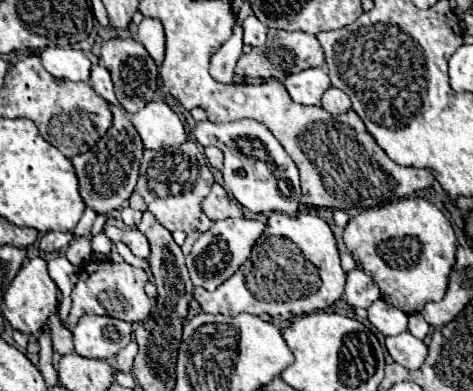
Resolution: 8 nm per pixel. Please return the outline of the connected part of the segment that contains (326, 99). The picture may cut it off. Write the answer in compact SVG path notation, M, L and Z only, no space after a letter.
M330 87L322 97L322 107L332 115L342 115L342 113L352 109L352 103L350 103L350 99L344 91L340 91L336 87Z

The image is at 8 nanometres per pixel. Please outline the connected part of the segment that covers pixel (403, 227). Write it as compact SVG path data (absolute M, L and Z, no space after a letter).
M406 197L398 201L390 201L384 205L370 207L356 217L344 229L342 235L350 253L362 263L362 269L374 277L382 291L382 299L404 313L412 315L424 309L428 301L440 301L448 289L448 275L454 265L456 255L456 235L450 221L430 203L423 198Z

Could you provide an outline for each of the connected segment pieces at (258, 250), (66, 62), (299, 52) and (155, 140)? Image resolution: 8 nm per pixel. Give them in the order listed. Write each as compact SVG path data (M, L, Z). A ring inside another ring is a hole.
M270 213L266 229L262 231L260 239L256 241L250 253L250 263L238 269L238 273L232 279L224 281L214 293L202 287L196 287L194 299L200 303L202 311L206 313L220 313L230 317L236 317L240 313L252 313L252 315L270 315L276 321L288 321L288 313L304 315L304 313L328 309L330 305L334 305L344 293L344 283L346 283L346 273L340 265L336 237L326 221L310 213L298 213L293 217L286 213ZM272 239L292 241L302 251L302 255L312 265L316 265L320 275L320 281L316 283L320 285L316 285L314 281L302 281L302 277L296 277L296 269L292 269L292 263L276 265L276 261L272 261L272 251L270 251Z
M46 47L42 53L44 69L56 79L68 81L88 81L90 79L90 59L84 51L62 49L62 47Z
M270 29L268 31L268 41L262 47L254 47L250 53L242 55L236 63L236 75L244 79L276 79L284 83L284 79L292 73L300 73L302 69L310 67L324 67L324 51L314 35L308 35L304 31L280 31L280 29Z
M152 101L132 115L132 125L142 137L146 149L160 151L180 147L186 141L186 131L178 115L162 101Z

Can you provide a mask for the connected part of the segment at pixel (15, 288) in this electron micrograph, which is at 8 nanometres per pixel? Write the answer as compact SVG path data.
M34 257L30 261L26 261L18 275L14 277L12 285L8 287L8 291L4 293L4 317L10 321L10 325L22 333L28 335L38 335L42 325L46 323L48 315L56 309L56 285L50 279L48 271L46 271L46 261L40 257Z

